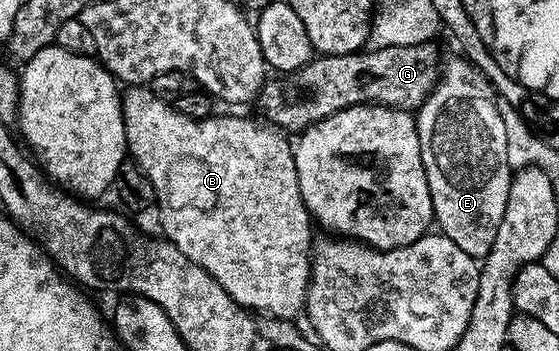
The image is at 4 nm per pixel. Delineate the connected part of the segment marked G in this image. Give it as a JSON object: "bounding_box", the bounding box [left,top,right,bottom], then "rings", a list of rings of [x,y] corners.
{"bounding_box":[257,42,440,132],"rings":[[[431,42],[416,46],[368,49],[357,54],[324,54],[313,57],[307,66],[293,74],[295,86],[286,86],[274,80],[264,82],[257,102],[263,105],[268,123],[283,132],[302,132],[350,106],[374,104],[394,110],[418,111],[432,90],[439,85],[440,73],[439,50]]]}

